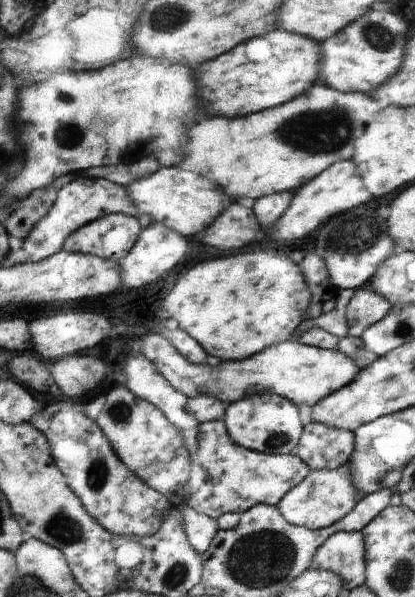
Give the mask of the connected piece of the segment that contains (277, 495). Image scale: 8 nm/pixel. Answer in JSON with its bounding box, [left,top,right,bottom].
[183,419,310,519]

